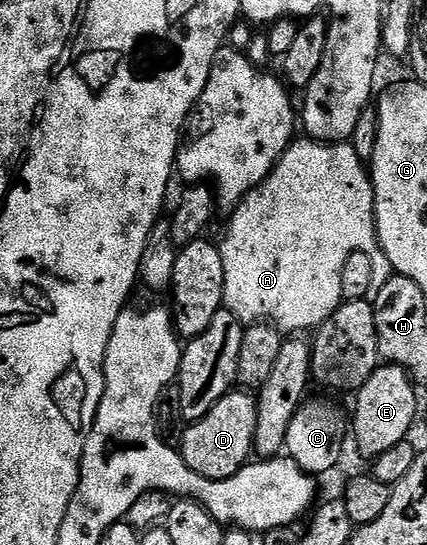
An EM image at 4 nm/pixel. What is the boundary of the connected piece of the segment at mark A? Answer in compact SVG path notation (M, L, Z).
M311 137L294 141L284 151L282 158L276 163L276 168L265 177L264 182L252 190L245 199L231 212L232 220L228 223L228 236L224 243L219 244L222 253L222 269L224 270L224 293L230 310L245 325L257 321L267 321L275 325L281 332L308 331L320 328L333 313L345 302L342 289L342 273L346 269L346 261L356 251L367 251L378 243L376 237L376 194L372 188L372 176L366 163L360 159L352 148L351 142L321 143Z

